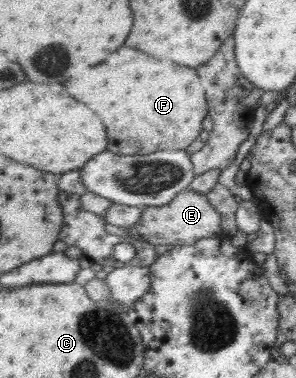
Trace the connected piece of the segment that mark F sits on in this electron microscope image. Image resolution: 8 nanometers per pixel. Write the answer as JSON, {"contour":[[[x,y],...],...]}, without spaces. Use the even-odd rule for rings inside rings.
{"contour":[[[120,48],[80,78],[68,80],[68,92],[88,104],[108,130],[108,150],[126,156],[160,150],[184,150],[199,140],[204,118],[209,116],[204,87],[196,70],[170,60],[156,60],[134,48]]]}

